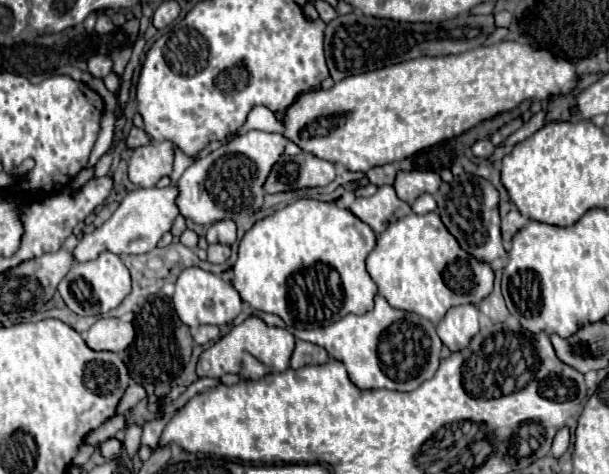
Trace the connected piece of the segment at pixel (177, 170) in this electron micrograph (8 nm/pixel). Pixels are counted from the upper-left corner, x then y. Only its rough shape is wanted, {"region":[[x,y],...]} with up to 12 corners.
{"region":[[176,149],[174,171],[170,173],[172,183],[192,165],[195,157],[189,157]]}

